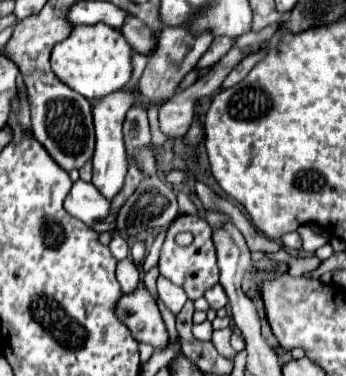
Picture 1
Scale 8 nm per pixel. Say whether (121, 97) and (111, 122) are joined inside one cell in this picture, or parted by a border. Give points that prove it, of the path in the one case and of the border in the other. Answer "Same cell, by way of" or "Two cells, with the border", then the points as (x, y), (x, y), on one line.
Same cell, by way of (117, 110)

